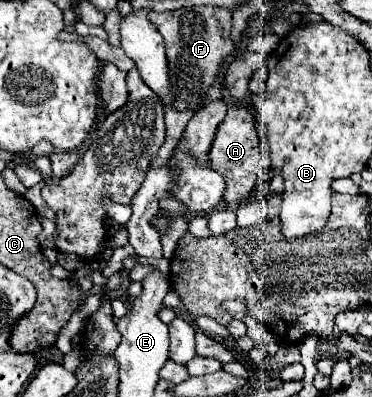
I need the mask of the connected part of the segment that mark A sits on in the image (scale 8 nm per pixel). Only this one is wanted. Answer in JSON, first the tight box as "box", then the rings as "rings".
{"box":[209,109,261,201],"rings":[[[229,109],[225,121],[217,127],[215,139],[209,149],[211,169],[215,169],[225,179],[225,191],[223,191],[225,201],[239,201],[251,193],[251,189],[261,179],[257,175],[259,159],[261,159],[261,151],[259,151],[259,137],[257,137],[253,115],[247,109]]]}

